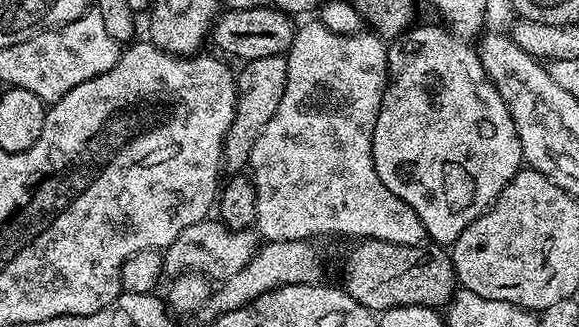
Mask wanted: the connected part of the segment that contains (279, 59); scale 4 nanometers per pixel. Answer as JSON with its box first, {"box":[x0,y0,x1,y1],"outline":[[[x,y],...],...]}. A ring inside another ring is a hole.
{"box":[222,55,286,172],"outline":[[[283,55],[260,56],[260,60],[245,63],[237,71],[238,99],[232,128],[228,128],[226,138],[222,141],[224,162],[231,171],[242,172],[247,169],[252,148],[256,148],[256,140],[260,140],[260,132],[264,132],[264,124],[272,120],[276,108],[280,104],[280,96],[284,96],[286,83],[286,59]]]}

